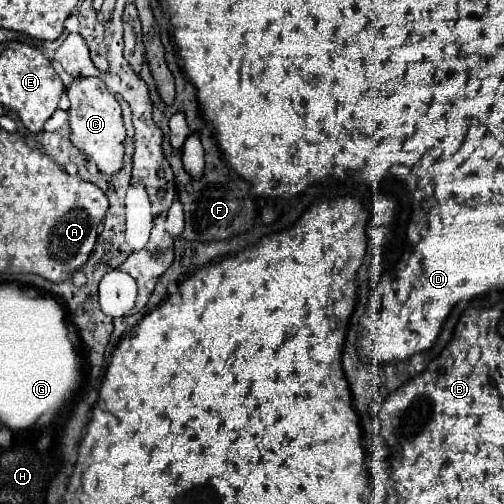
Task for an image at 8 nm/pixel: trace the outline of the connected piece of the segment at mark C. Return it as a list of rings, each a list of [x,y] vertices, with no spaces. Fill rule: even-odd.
[[[74,78],[68,86],[68,98],[70,98],[70,128],[72,128],[72,142],[76,148],[80,148],[84,154],[92,156],[98,170],[104,174],[116,174],[122,168],[122,156],[124,156],[124,124],[122,124],[122,110],[116,102],[114,94],[106,88],[106,84],[100,78]]]

